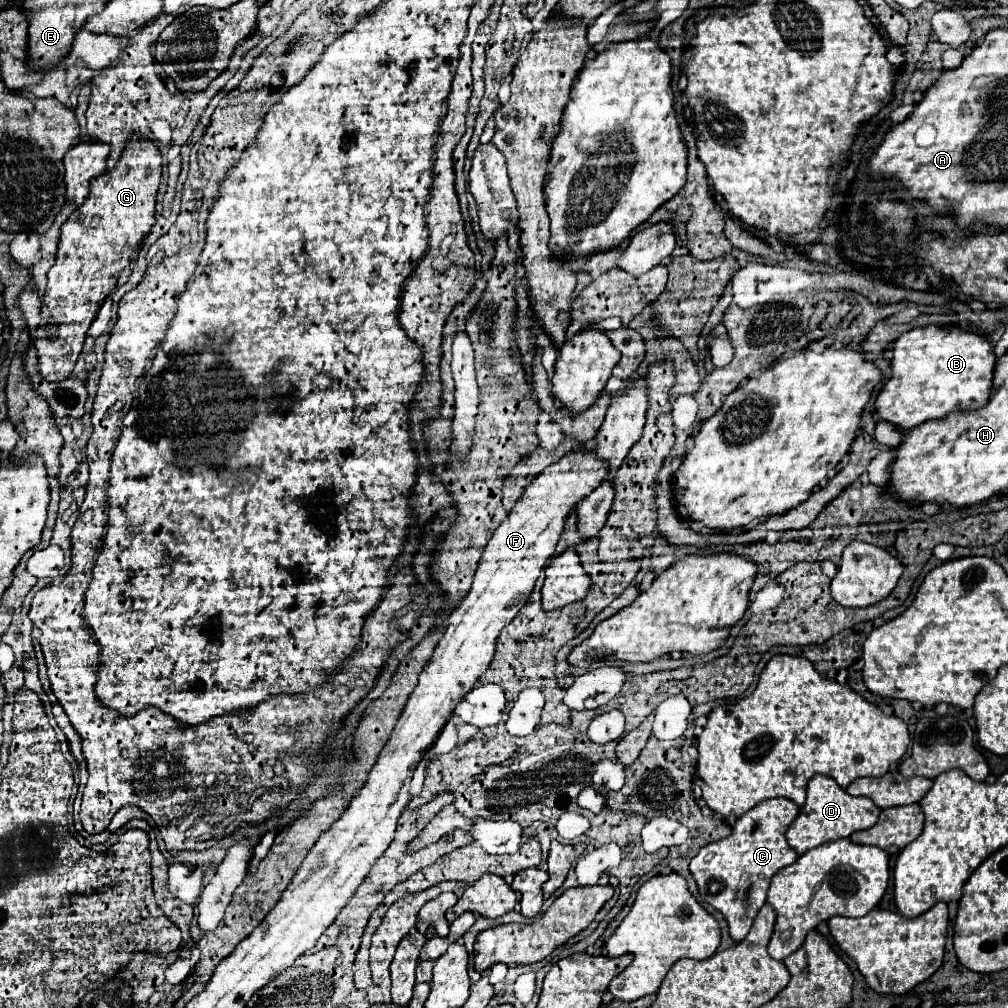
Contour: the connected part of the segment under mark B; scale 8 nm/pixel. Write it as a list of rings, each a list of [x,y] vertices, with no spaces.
[[[916,327],[900,335],[892,351],[892,377],[876,399],[876,411],[882,421],[888,421],[898,429],[912,429],[924,421],[942,419],[952,411],[980,409],[988,403],[996,365],[988,337],[960,327]]]

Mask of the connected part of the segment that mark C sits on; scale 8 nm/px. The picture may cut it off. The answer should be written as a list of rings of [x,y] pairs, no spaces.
[[[784,797],[764,801],[736,821],[730,837],[702,847],[690,863],[690,871],[698,883],[702,899],[726,917],[730,937],[736,943],[740,943],[748,935],[754,917],[766,903],[770,879],[780,869],[792,865],[798,859],[798,853],[788,845],[784,837],[788,825],[796,819],[798,811],[800,809]]]

